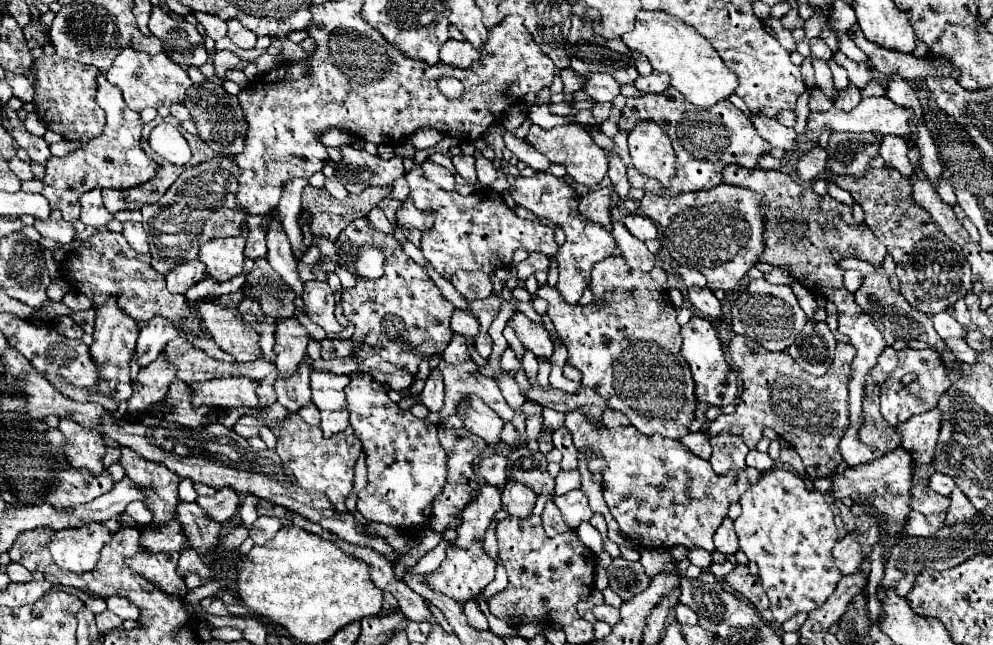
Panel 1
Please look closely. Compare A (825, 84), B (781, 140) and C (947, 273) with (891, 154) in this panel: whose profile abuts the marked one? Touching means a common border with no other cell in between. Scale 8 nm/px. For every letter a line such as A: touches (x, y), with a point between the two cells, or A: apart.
A: apart
B: apart
C: touches (900, 173)

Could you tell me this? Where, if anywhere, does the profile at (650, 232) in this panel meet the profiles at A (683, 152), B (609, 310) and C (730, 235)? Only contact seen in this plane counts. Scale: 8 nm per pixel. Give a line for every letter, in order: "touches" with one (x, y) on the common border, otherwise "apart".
A: apart
B: apart
C: touches (651, 221)

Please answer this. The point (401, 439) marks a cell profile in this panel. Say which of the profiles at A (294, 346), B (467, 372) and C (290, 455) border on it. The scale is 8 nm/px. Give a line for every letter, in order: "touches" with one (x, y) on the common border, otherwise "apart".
A: apart
B: touches (430, 423)
C: touches (357, 436)

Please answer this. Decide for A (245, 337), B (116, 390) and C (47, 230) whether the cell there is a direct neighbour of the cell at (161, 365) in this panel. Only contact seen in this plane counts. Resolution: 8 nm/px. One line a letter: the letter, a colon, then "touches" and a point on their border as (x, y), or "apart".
A: apart
B: touches (132, 391)
C: apart

